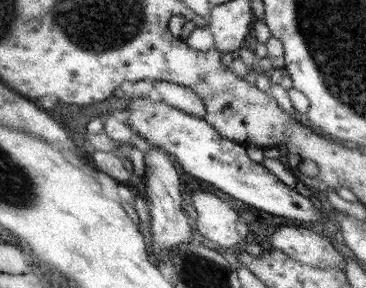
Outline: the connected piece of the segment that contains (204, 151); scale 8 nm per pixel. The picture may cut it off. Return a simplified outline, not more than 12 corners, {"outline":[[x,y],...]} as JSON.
{"outline":[[132,98],[127,126],[183,171],[299,225],[311,198],[286,187],[203,118]]}

